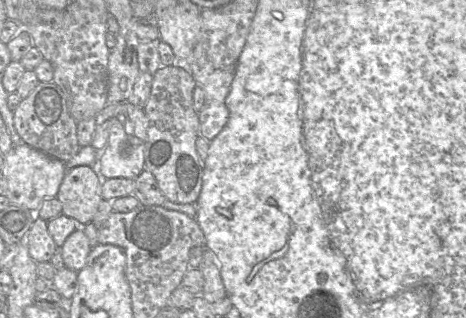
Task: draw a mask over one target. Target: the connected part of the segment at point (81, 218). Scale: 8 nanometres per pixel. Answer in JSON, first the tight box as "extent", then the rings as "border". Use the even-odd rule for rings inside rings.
{"extent":[56,166,103,226],"border":[[[91,166],[66,169],[56,195],[62,204],[62,214],[75,219],[79,226],[90,223],[103,200],[102,180]]]}

